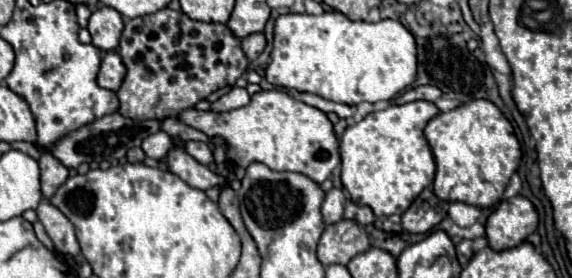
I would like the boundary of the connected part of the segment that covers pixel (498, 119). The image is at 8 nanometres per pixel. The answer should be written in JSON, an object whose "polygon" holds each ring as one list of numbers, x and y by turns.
{"polygon":[[478,98,454,110,436,114,424,128,436,160,434,194,446,202,466,202,478,208,498,204,510,176,520,164,520,142,508,118,490,100]]}

